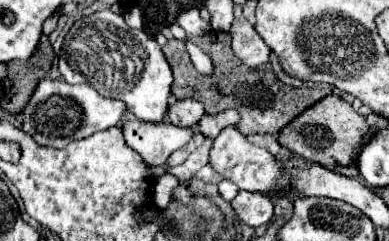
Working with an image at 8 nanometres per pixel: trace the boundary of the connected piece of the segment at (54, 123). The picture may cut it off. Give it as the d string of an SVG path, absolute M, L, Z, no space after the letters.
M44 78L22 112L22 128L42 146L66 148L74 140L88 138L94 132L120 124L126 112L128 108L124 102L100 96L90 84L72 86L66 80Z

